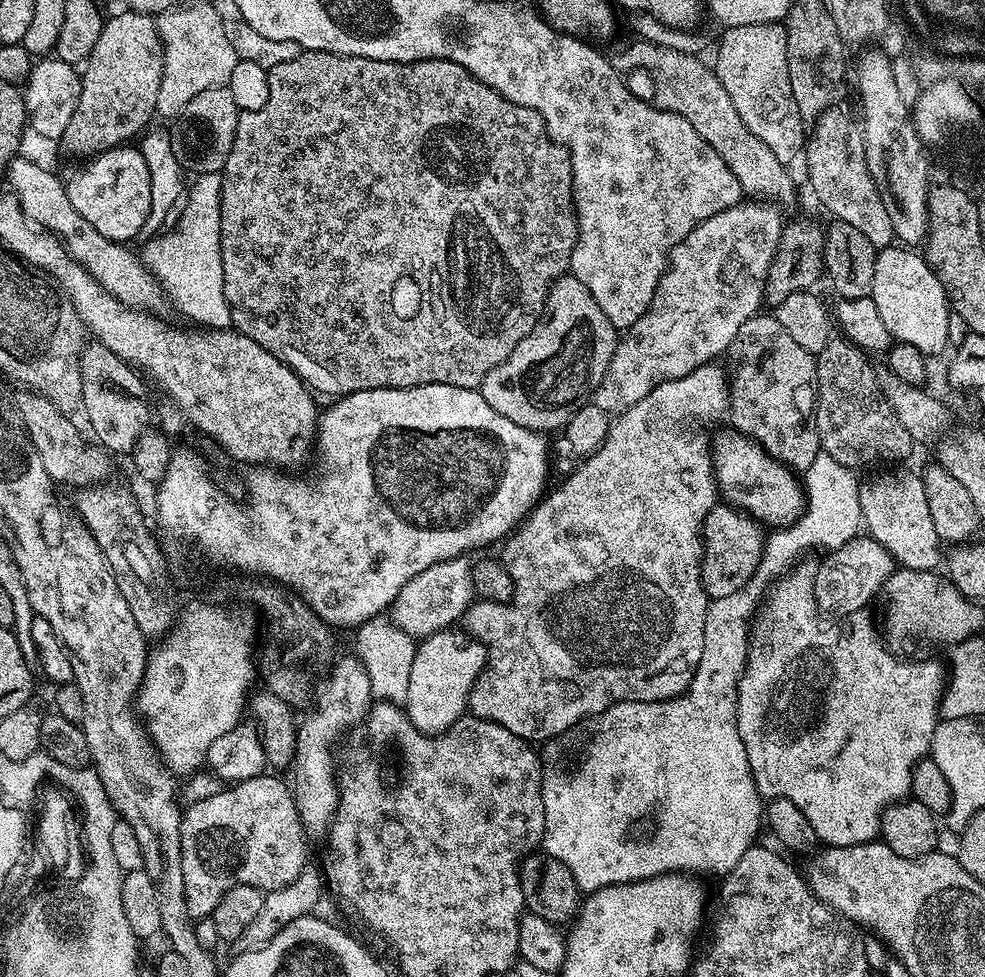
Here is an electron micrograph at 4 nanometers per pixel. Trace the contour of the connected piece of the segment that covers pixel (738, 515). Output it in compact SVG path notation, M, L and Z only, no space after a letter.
M717 502L710 510L710 514L706 514L702 535L702 586L709 601L727 598L730 594L742 590L742 586L746 586L746 582L754 578L754 570L758 570L758 562L764 549L765 529L748 513L733 508L727 502Z

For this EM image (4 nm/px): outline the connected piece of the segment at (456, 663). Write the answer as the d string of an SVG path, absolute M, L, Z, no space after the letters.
M449 628L421 639L410 666L409 685L402 698L405 712L415 728L428 736L436 736L452 727L456 720L465 715L469 694L486 665L486 647L480 641L469 640L463 631Z

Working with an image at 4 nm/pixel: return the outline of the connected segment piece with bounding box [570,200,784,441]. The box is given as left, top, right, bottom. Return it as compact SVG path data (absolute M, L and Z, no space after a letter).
M766 200L741 201L700 223L671 251L651 306L617 341L606 374L597 388L597 400L581 407L570 419L573 424L582 426L590 436L603 441L609 433L612 414L620 415L636 405L662 382L686 377L694 369L713 363L727 353L743 322L757 315L760 304L763 305L766 278L783 234L784 217L780 213L781 209L775 203Z

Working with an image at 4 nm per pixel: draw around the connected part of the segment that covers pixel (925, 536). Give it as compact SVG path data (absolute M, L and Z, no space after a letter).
M892 470L864 478L860 483L859 505L865 531L887 549L901 567L927 572L937 571L939 564L941 567L944 552L938 548L942 542L934 530L924 480L918 472Z

